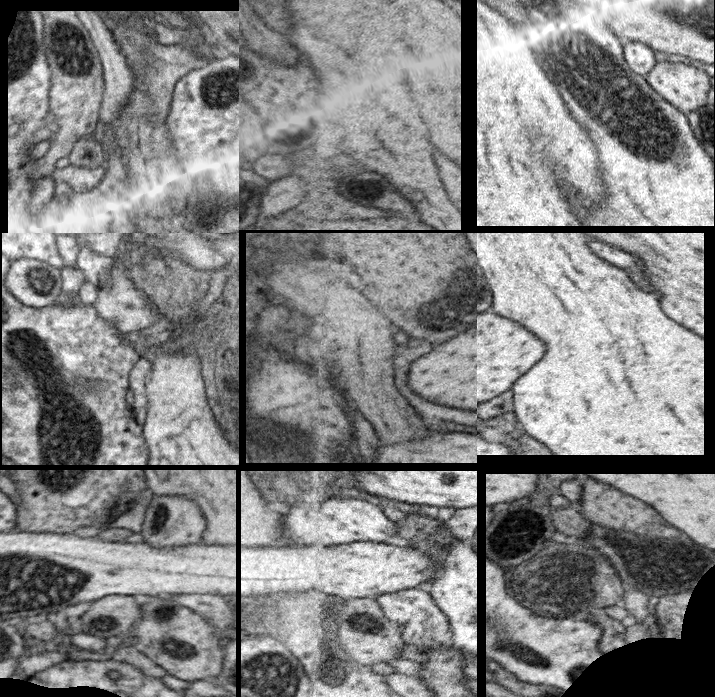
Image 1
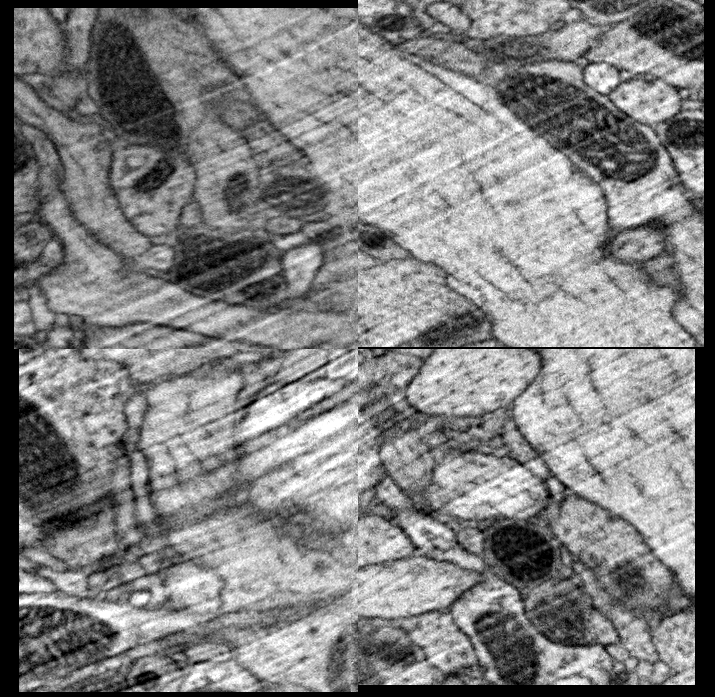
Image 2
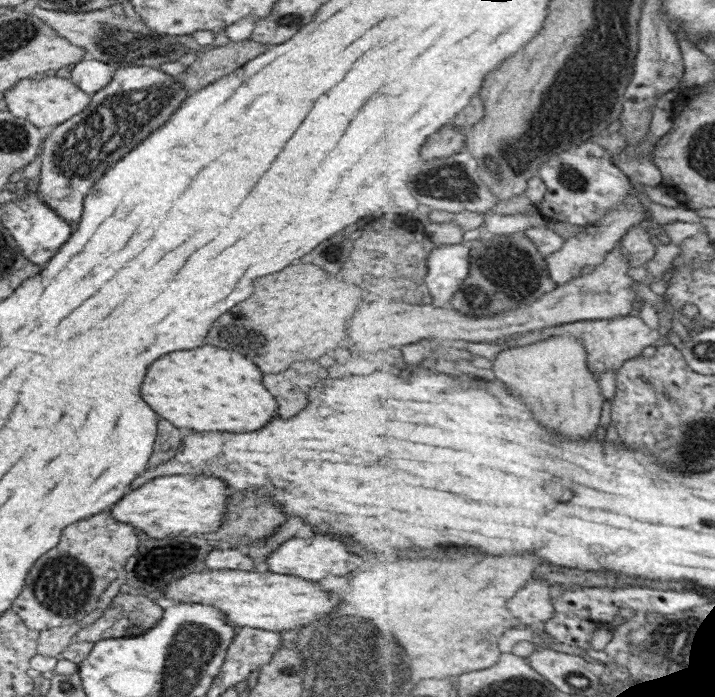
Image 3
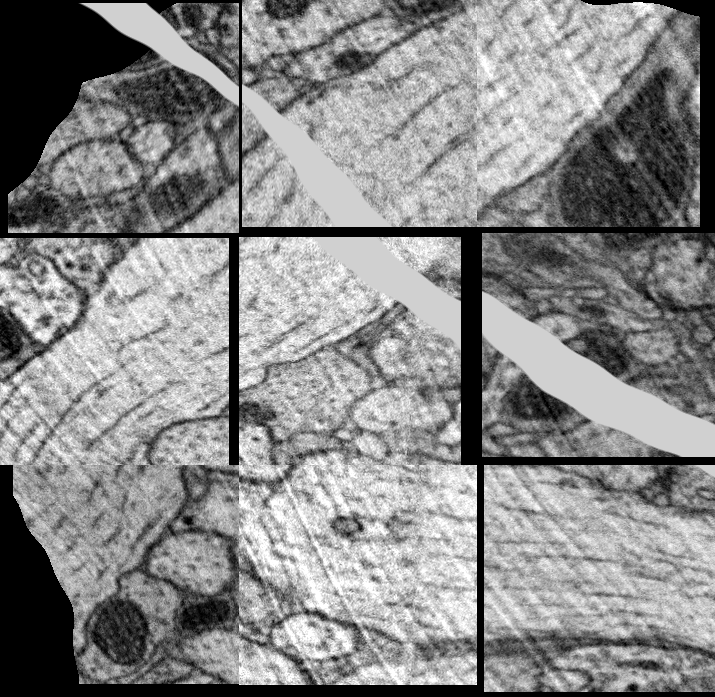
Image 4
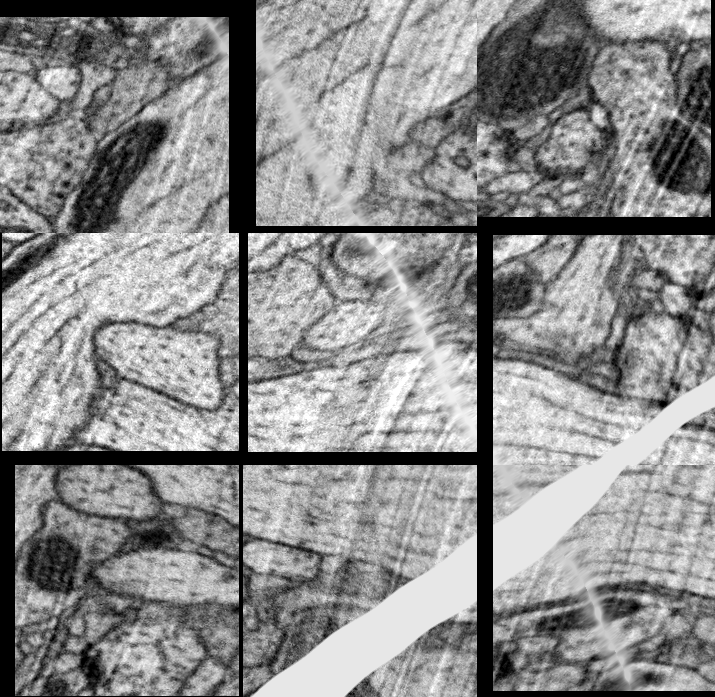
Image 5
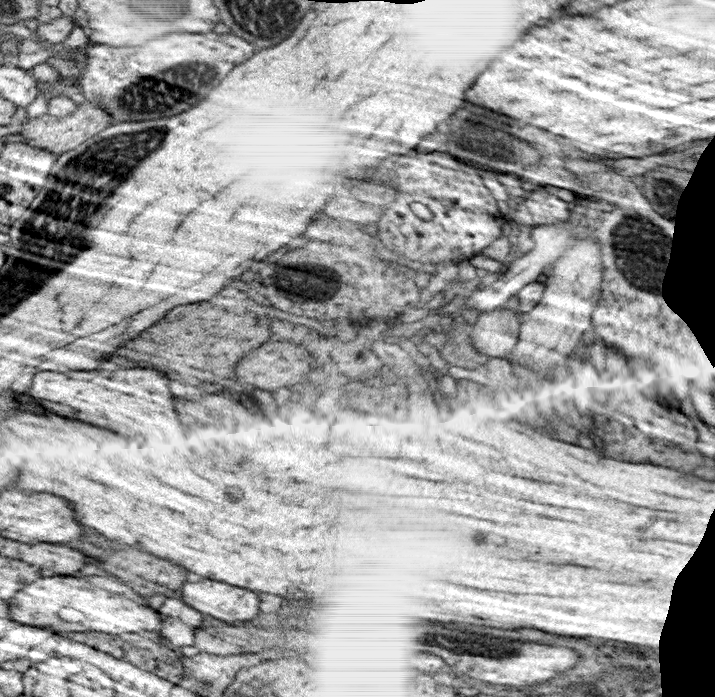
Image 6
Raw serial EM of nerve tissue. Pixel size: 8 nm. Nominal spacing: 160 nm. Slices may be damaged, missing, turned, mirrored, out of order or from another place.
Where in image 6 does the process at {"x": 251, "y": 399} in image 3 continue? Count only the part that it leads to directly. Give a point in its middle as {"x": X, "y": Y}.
{"x": 135, "y": 403}

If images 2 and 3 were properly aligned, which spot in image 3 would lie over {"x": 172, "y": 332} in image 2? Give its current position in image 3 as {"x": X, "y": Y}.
{"x": 555, "y": 330}

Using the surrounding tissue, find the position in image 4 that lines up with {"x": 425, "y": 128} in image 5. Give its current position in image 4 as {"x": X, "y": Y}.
{"x": 495, "y": 205}

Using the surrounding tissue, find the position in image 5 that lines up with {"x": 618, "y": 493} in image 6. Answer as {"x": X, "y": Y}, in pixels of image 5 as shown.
{"x": 675, "y": 456}

